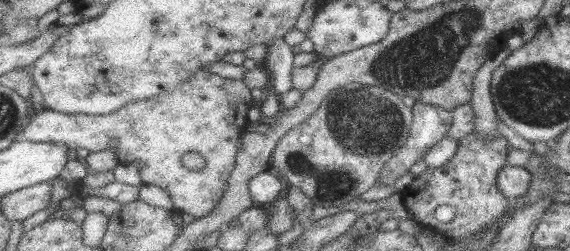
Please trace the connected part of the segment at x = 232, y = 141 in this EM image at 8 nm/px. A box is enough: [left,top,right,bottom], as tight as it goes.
[21,70,255,219]

